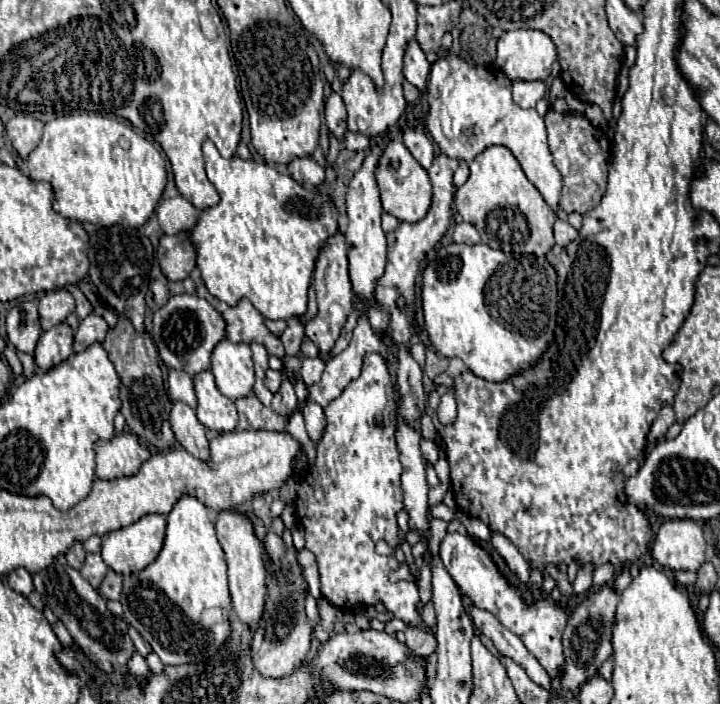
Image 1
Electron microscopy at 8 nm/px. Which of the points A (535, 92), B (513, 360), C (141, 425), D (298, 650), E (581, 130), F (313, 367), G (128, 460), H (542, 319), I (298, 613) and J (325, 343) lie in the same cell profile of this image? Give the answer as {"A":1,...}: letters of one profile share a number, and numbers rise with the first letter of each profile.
{"A":1,"B":2,"C":3,"D":4,"E":5,"F":6,"G":7,"H":2,"I":4,"J":8}

